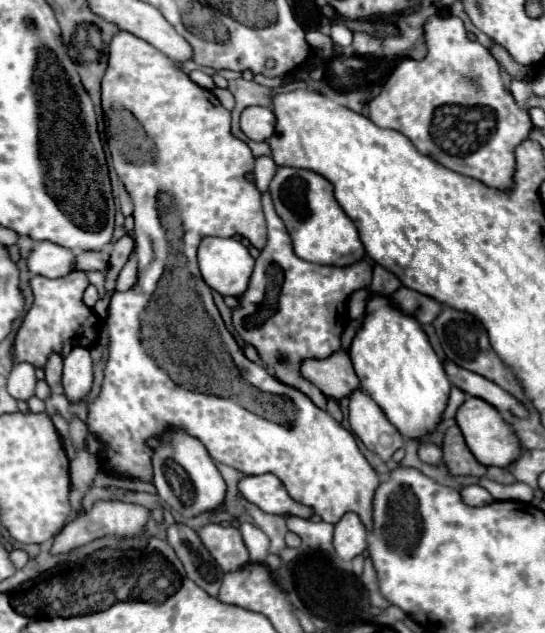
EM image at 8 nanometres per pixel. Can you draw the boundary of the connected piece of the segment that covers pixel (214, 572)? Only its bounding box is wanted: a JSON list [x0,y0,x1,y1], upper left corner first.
[166,523,224,597]

